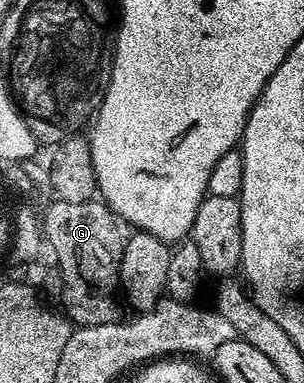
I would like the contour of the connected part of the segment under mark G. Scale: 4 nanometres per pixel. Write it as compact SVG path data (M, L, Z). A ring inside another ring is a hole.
M92 199L81 203L53 200L43 213L41 233L46 244L55 252L63 291L62 312L76 326L104 325L120 320L121 286L119 262L123 259L124 234L119 234L117 218L102 200Z

